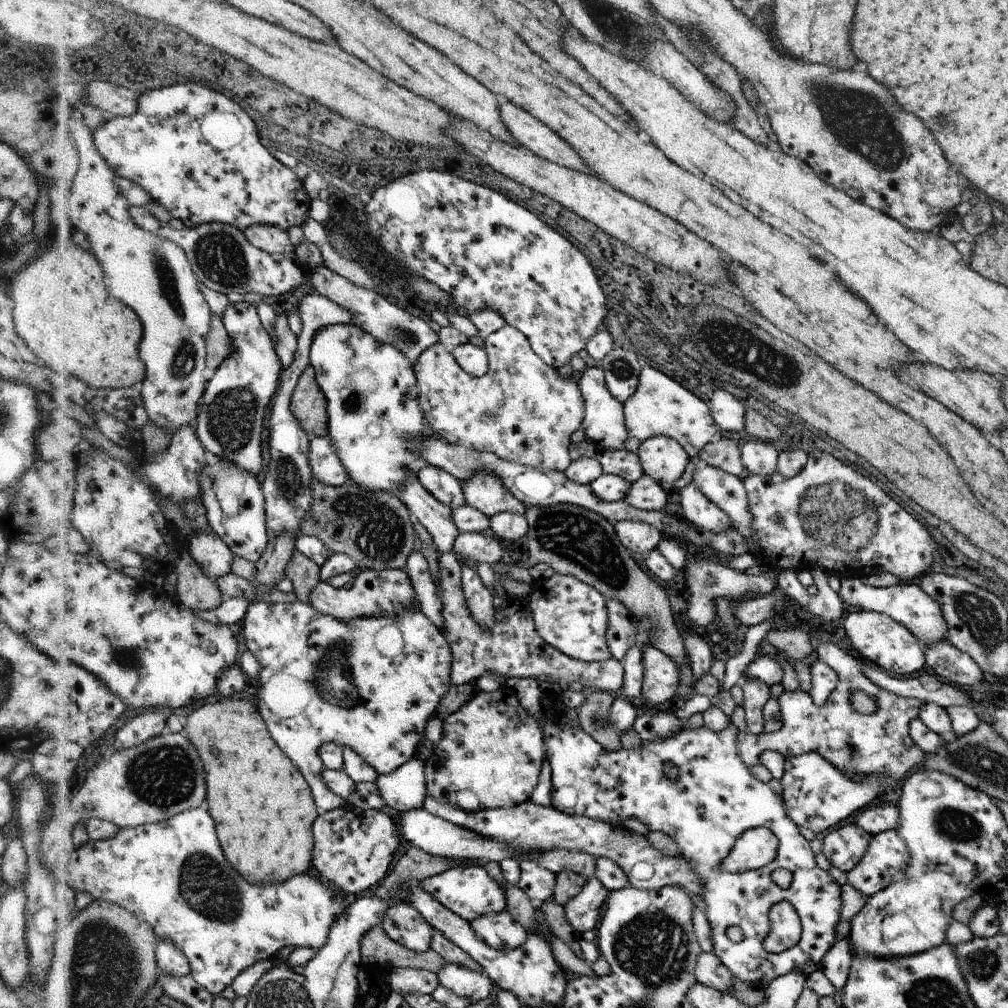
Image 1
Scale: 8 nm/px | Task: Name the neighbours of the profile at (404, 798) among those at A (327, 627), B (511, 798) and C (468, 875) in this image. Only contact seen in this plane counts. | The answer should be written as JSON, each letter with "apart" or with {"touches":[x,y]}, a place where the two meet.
{"A":{"touches":[398,767]},"B":{"touches":[424,777]},"C":"apart"}

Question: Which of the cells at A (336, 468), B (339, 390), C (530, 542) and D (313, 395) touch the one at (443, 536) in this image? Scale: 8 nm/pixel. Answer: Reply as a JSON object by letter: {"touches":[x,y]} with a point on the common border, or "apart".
{"A":"apart","B":{"touches":[405,483]},"C":"apart","D":"apart"}

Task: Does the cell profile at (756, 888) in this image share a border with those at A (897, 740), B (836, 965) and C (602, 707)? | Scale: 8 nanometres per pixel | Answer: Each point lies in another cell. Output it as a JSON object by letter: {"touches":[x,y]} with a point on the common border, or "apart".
{"A":{"touches":[739,750]},"B":{"touches":[826,953]},"C":{"touches":[598,740]}}

